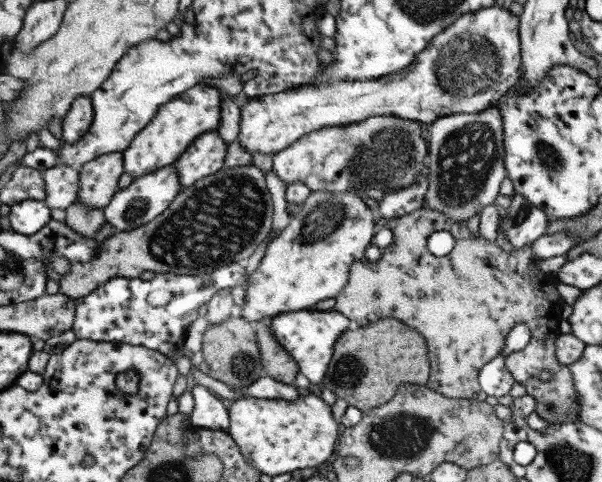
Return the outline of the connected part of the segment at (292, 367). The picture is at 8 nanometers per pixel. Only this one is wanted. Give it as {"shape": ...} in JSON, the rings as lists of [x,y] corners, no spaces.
{"shape":[[[260,320],[255,326],[264,376],[294,386],[299,373],[298,364],[288,355],[288,351],[276,342],[276,336],[272,335],[272,324],[268,327],[268,320]]]}

